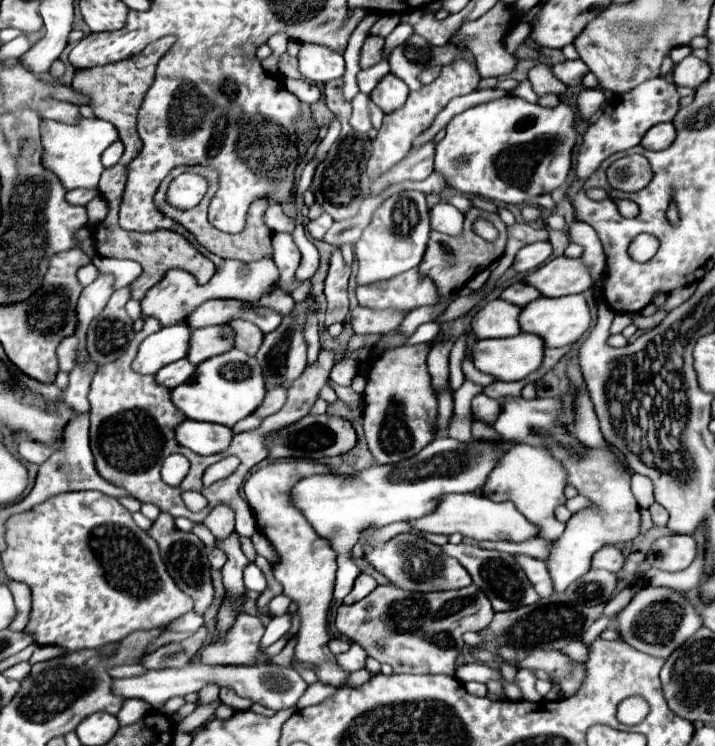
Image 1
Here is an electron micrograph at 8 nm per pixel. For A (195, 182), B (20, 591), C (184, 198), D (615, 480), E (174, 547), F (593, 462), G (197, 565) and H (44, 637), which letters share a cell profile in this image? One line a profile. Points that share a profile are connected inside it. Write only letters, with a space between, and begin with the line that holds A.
A C
B
D F
E G
H

